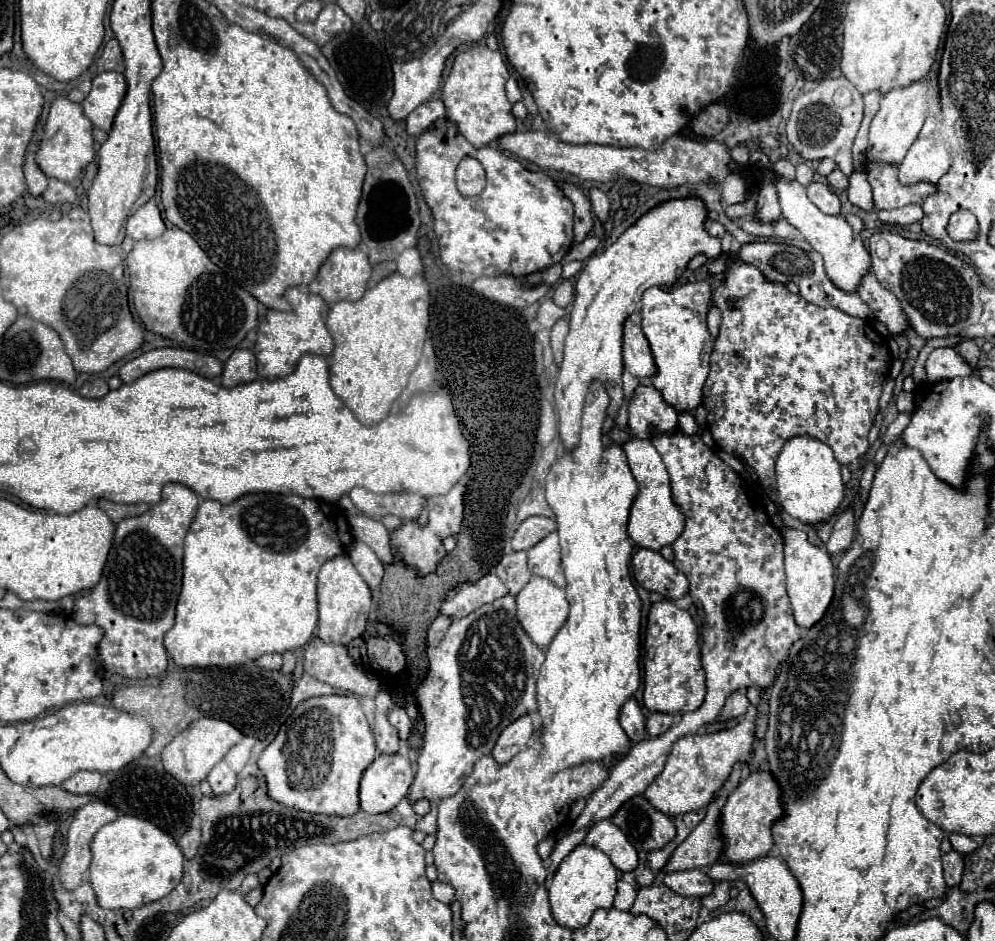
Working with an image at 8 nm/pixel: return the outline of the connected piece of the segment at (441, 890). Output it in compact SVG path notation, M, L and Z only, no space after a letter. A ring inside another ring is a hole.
M433 882L433 896L439 900L439 902L445 902L445 904L451 904L455 900L455 892L449 884L443 884L443 882Z

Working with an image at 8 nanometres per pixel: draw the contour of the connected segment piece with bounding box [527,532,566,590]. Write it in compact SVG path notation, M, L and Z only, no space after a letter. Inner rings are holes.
M557 532L547 534L539 544L529 548L527 558L529 558L529 570L535 576L543 576L543 578L551 580L555 586L565 590L566 580L563 576L563 568L561 568L561 552L559 552Z

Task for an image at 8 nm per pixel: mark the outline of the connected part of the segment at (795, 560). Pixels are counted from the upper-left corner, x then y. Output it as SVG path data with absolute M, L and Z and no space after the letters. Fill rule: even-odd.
M783 526L781 534L785 540L785 576L787 576L787 594L793 606L793 614L801 628L811 628L815 622L823 618L833 598L835 568L831 564L829 554L807 540L807 532Z

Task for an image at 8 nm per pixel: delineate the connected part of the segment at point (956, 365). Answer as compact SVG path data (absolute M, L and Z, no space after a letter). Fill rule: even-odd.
M955 348L933 350L925 362L925 368L929 382L951 380L955 376L969 376L975 372L975 368L955 352Z

